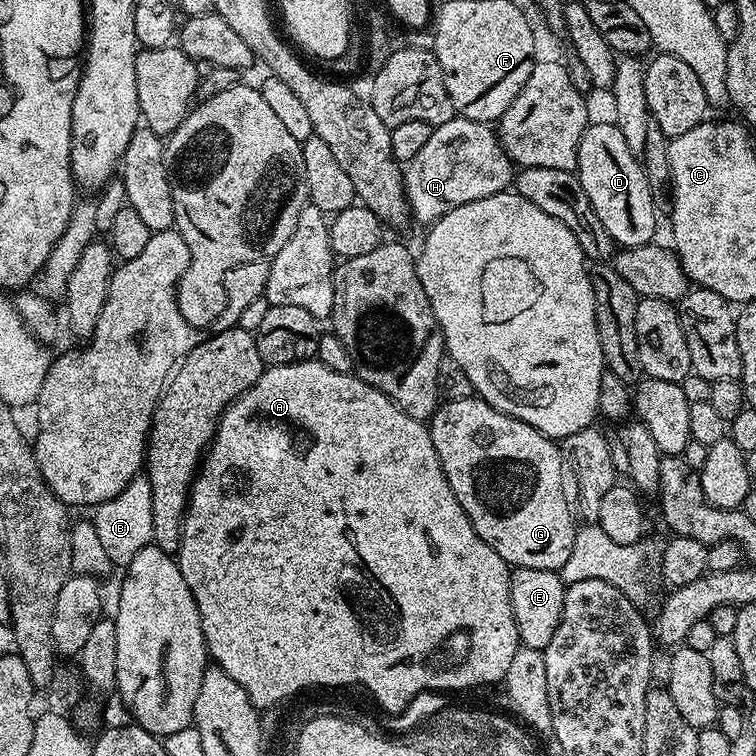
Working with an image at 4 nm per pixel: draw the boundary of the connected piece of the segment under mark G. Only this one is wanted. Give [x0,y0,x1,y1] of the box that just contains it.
[430,395,578,572]

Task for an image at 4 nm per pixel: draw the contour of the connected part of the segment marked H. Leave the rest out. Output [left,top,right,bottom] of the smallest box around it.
[403,114,514,226]

